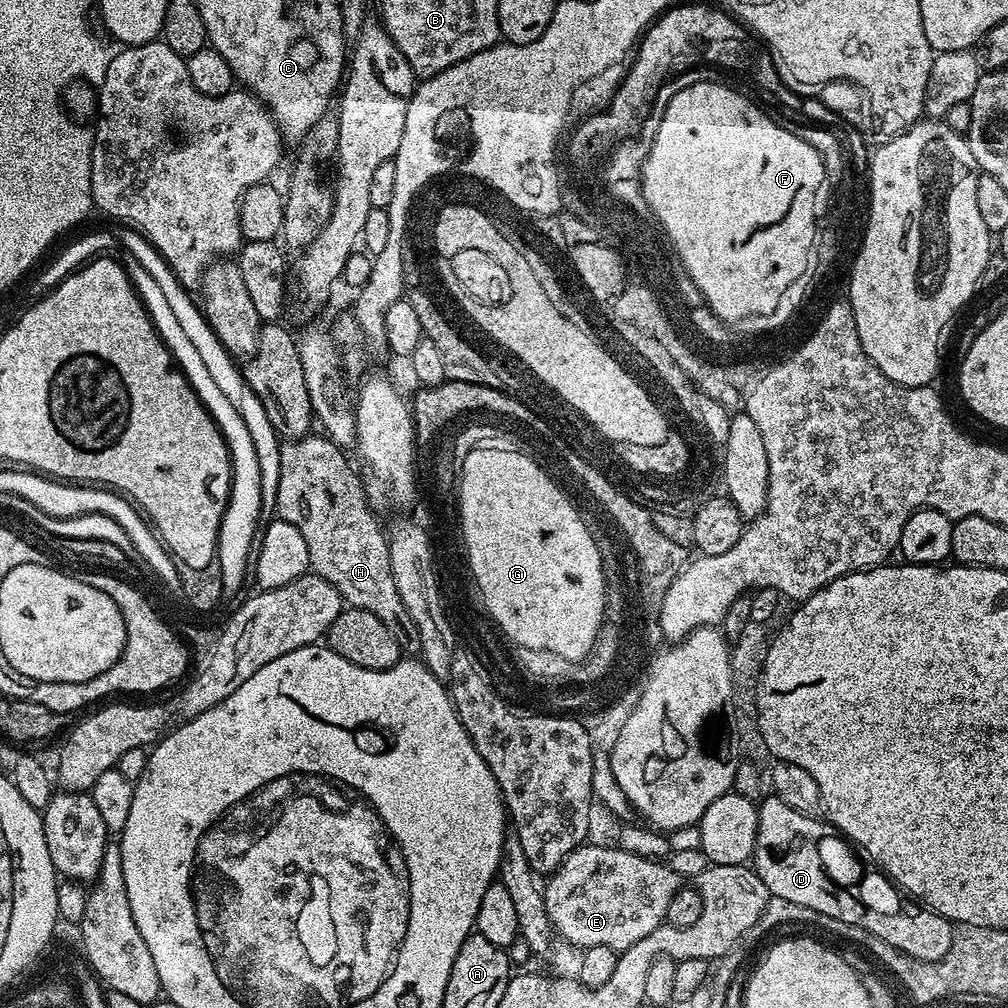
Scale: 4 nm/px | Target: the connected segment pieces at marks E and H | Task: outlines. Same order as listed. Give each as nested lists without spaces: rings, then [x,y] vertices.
[[[584,843],[545,880],[542,891],[553,931],[579,949],[609,946],[617,952],[640,942],[665,921],[666,909],[684,880],[658,860],[642,858],[621,848]]]
[[[309,434],[298,440],[281,443],[282,474],[278,474],[277,517],[290,522],[290,526],[294,526],[298,534],[302,534],[308,551],[309,569],[326,582],[330,582],[330,586],[338,590],[347,607],[361,608],[374,614],[382,625],[390,630],[401,653],[419,653],[418,626],[414,626],[414,618],[410,618],[410,610],[406,610],[402,594],[398,594],[398,586],[394,586],[394,574],[390,570],[388,536],[380,529],[380,524],[372,513],[373,505],[370,503],[365,481],[356,477],[351,462],[344,457],[345,449],[327,435],[319,435]]]

